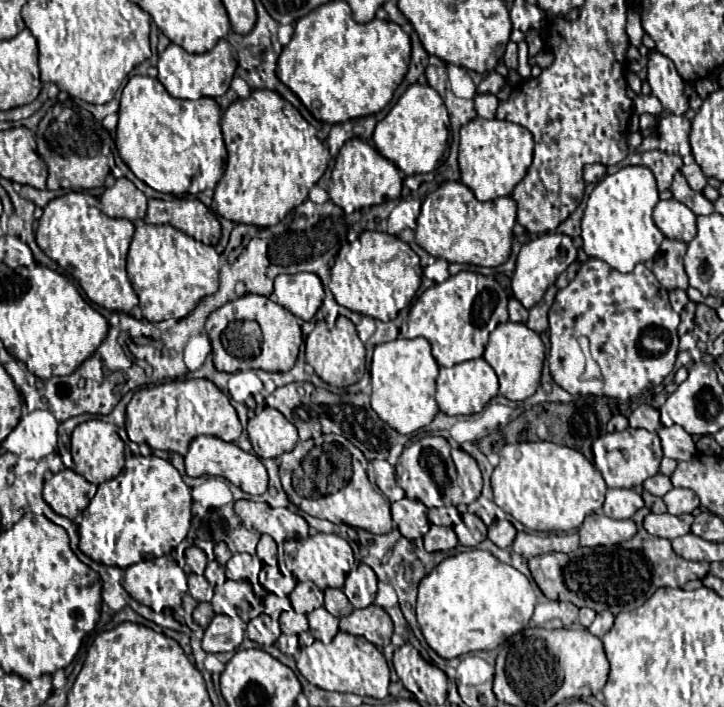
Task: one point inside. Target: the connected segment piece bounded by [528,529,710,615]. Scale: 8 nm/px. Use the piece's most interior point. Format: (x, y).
(621, 578)

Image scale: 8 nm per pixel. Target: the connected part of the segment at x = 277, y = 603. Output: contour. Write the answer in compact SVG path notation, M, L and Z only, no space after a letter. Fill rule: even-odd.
M268 593L268 595L264 598L263 603L264 613L274 620L278 620L282 612L292 609L292 605L287 596L281 598L273 593Z

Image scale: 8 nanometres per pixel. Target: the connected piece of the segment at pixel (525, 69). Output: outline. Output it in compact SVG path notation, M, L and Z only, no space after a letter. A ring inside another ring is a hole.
M526 41L518 43L517 71L519 75L524 79L528 79L531 77L530 57L528 57L528 45L526 45Z

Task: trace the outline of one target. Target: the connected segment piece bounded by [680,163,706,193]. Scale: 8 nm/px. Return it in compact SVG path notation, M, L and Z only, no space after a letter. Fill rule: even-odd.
M696 163L684 165L680 171L684 173L684 177L688 179L688 183L690 183L690 187L692 187L694 191L698 191L698 193L700 193L700 191L706 187L706 177L704 177L702 169L700 169Z

